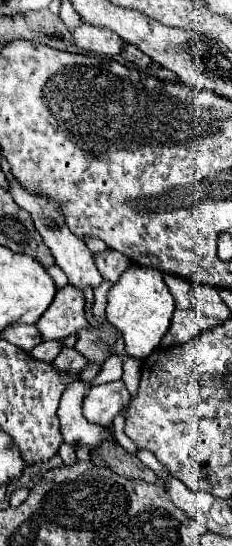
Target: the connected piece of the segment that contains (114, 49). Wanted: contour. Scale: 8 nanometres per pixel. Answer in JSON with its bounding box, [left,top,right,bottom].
[71,25,123,55]

